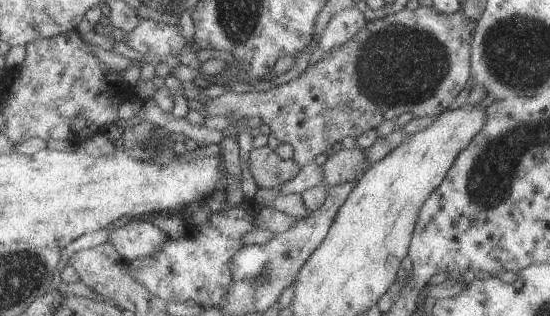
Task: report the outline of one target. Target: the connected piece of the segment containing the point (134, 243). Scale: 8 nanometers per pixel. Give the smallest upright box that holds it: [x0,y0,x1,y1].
[108,218,167,263]

